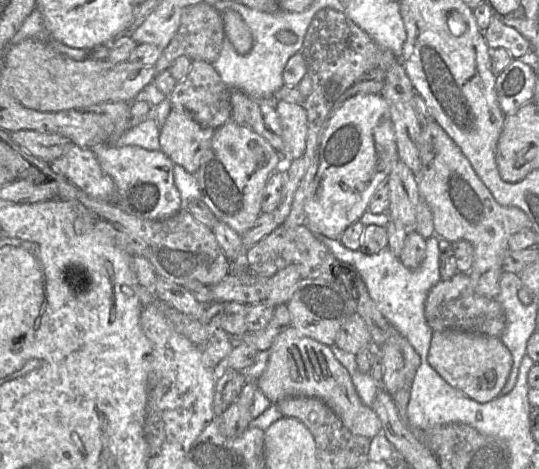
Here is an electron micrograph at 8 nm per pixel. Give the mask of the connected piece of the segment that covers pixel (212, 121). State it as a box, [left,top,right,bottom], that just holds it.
[168,60,231,129]

